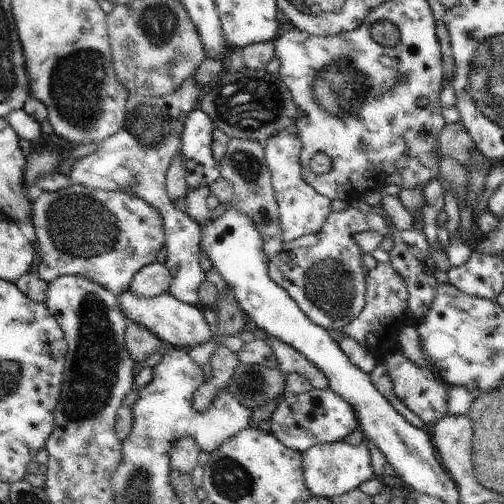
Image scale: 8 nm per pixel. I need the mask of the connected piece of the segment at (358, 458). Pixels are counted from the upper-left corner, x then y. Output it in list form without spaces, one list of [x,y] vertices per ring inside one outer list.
[[[345,441],[314,445],[302,453],[303,475],[306,488],[314,497],[332,497],[346,494],[375,476],[371,452],[363,442],[352,446]]]

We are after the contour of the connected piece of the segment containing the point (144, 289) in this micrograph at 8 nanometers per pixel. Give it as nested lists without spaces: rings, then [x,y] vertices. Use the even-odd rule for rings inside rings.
[[[158,260],[141,268],[130,283],[129,291],[138,297],[157,297],[169,290],[172,277],[168,267]]]

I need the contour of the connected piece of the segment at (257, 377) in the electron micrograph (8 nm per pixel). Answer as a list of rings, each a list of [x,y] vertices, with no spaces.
[[[240,364],[226,388],[244,406],[257,409],[284,393],[286,381],[287,374],[278,366]]]

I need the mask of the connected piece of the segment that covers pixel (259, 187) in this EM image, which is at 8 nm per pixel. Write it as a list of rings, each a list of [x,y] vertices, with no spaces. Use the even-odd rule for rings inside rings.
[[[229,139],[223,159],[219,164],[221,176],[232,183],[234,192],[228,205],[247,214],[263,240],[281,234],[279,210],[271,183],[271,170],[265,159],[262,142],[244,139]]]

